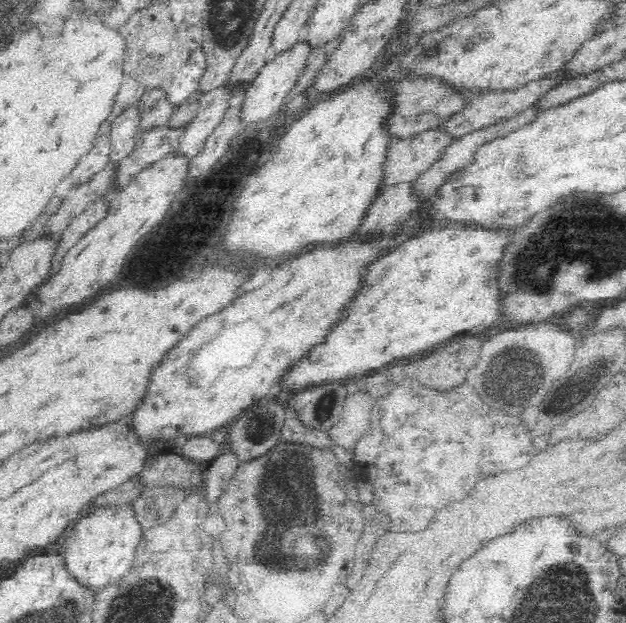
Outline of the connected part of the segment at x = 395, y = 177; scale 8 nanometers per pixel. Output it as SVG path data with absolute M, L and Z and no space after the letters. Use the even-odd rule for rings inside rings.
M440 127L409 136L395 135L389 149L383 184L414 181L435 164L446 146L456 139L455 135Z

